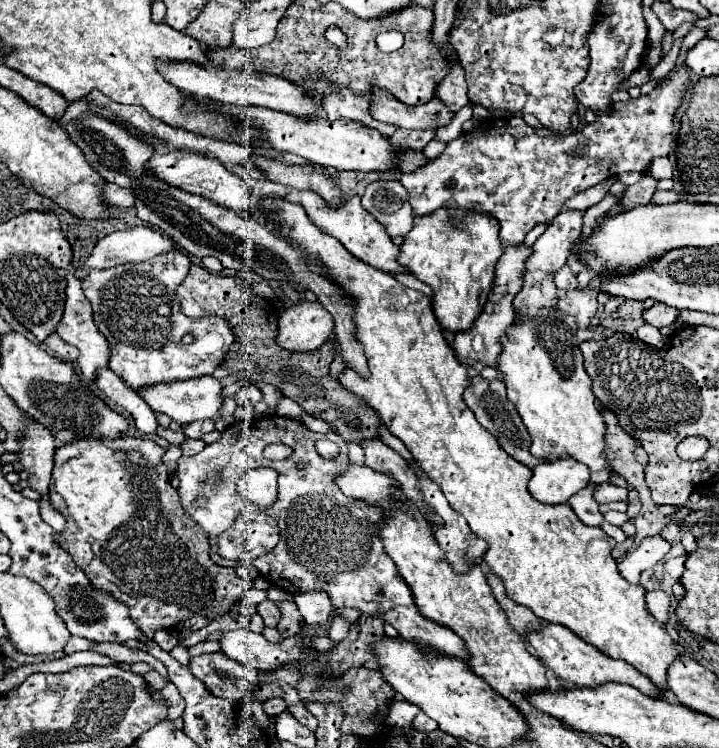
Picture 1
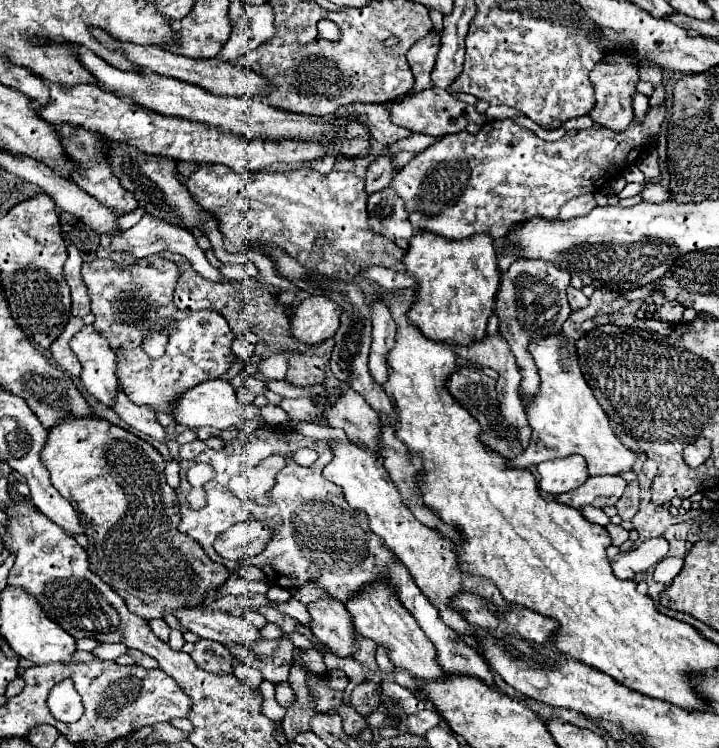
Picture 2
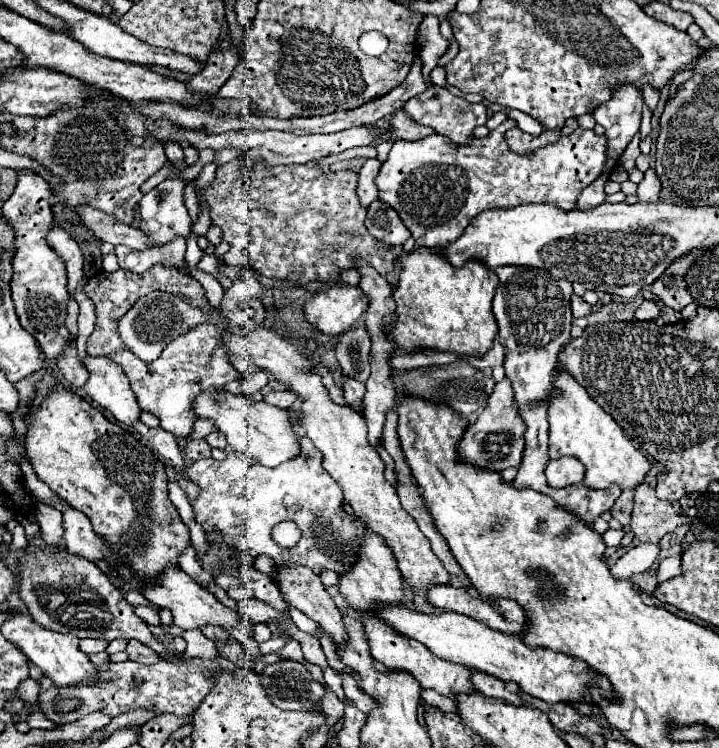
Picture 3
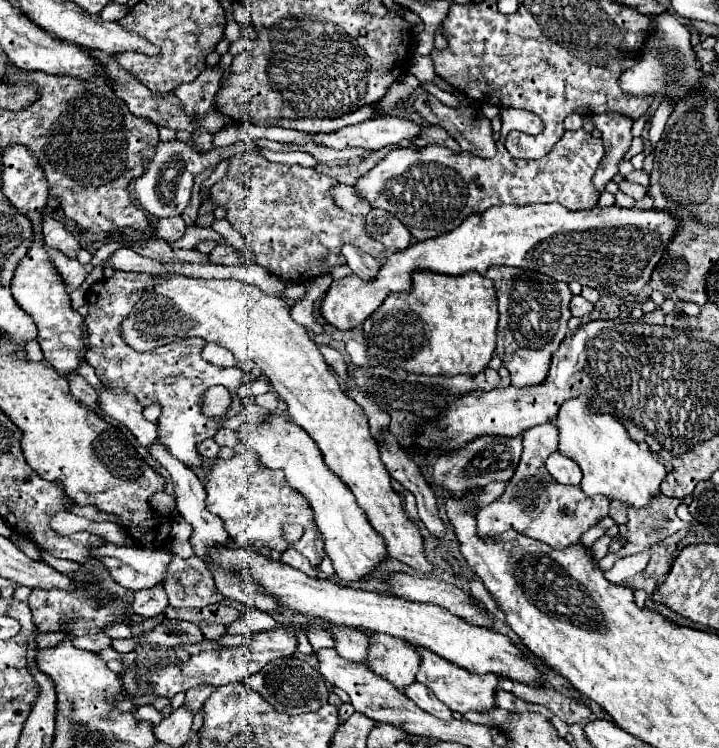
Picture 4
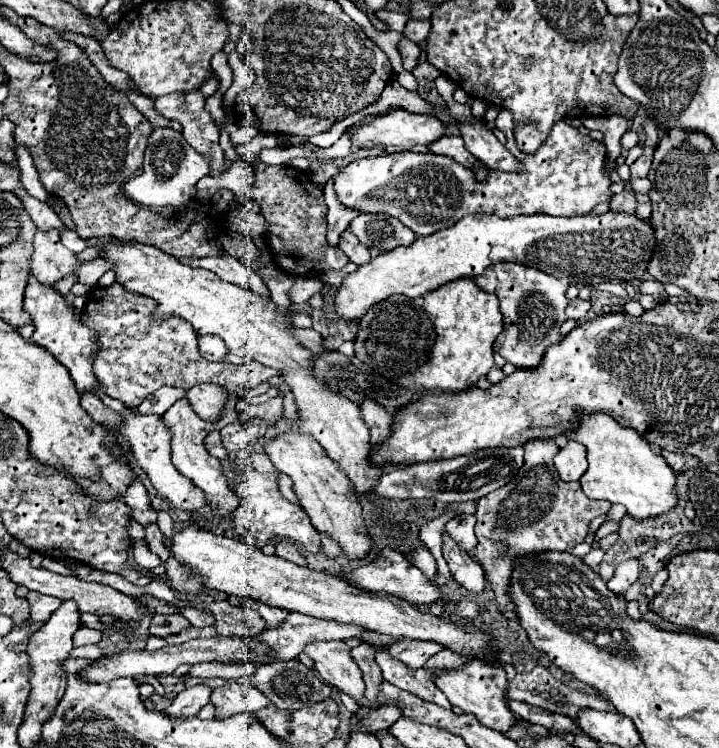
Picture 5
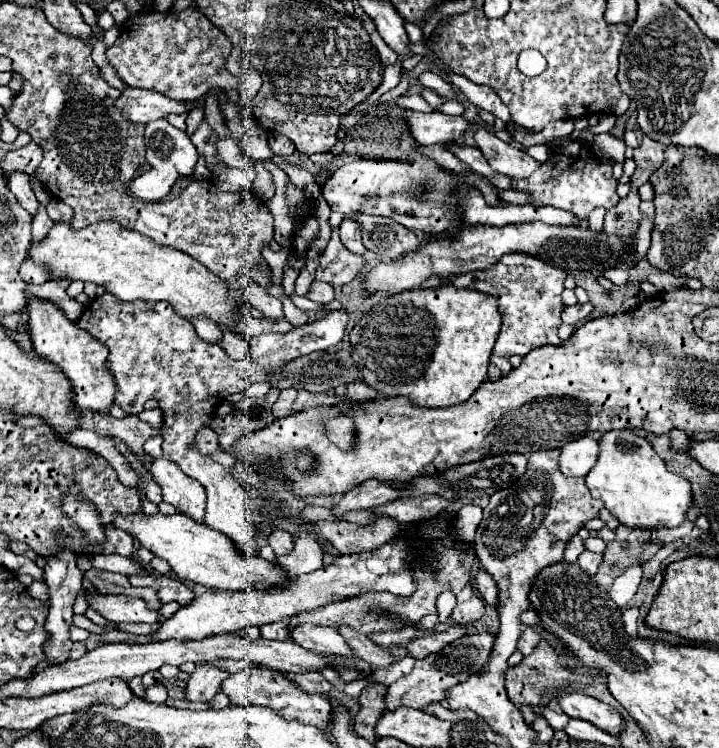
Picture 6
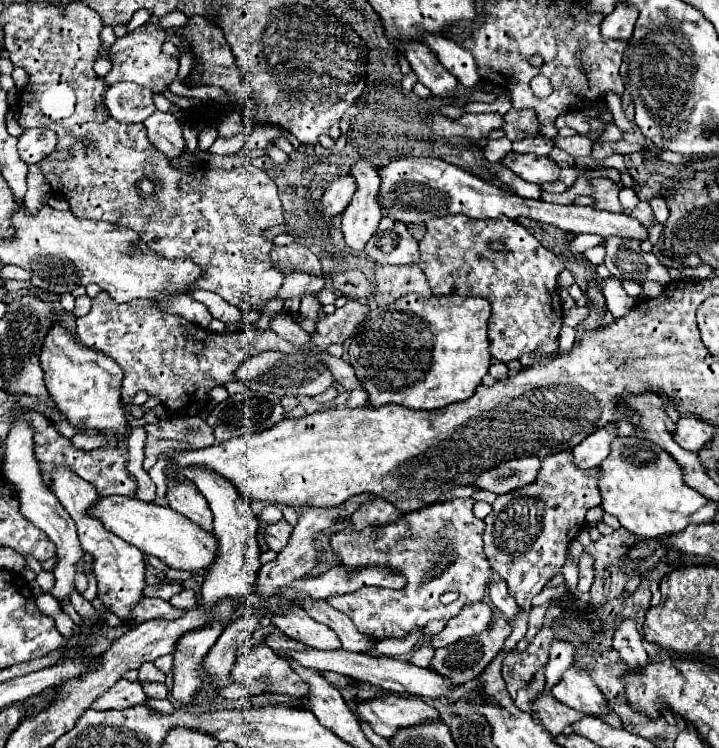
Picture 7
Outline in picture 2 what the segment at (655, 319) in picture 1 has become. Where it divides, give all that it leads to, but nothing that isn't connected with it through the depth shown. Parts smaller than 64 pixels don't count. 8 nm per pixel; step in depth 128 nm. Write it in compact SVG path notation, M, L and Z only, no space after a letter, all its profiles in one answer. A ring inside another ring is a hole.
M652 290L652 300L656 304L656 312L658 316L652 318L660 318L662 322L680 322L684 306L682 304L672 304L670 300L664 300L664 296L660 296L660 290Z

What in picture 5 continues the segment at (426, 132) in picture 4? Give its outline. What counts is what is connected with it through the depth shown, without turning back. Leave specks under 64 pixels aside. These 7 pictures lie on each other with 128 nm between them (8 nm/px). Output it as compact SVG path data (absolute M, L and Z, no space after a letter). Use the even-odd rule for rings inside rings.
M442 136L440 140L432 142L428 148L430 148L430 152L446 154L448 158L454 158L456 162L460 162L462 166L468 166L468 168L476 170L478 180L484 180L484 176L488 174L486 166L480 160L476 160L472 154L468 154L468 150L464 148L464 142L462 142L460 136Z

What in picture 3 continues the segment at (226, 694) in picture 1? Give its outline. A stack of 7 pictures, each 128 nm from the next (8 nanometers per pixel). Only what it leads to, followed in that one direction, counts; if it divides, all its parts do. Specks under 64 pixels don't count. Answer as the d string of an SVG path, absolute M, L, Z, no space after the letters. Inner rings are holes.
M184 630L182 638L186 640L184 656L202 656L202 658L214 658L218 654L212 640L208 640L200 630Z

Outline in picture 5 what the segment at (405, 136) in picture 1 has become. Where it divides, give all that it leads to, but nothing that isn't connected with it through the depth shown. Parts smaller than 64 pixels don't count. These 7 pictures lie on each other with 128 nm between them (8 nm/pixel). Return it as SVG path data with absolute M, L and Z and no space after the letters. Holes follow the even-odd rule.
M328 180L326 188L324 188L324 200L326 200L326 206L328 206L328 212L330 212L330 224L328 224L328 244L330 246L338 246L338 238L340 238L340 232L344 232L348 228L348 224L360 214L356 210L350 210L350 208L344 208L338 198L336 198L336 192L332 188L332 180Z

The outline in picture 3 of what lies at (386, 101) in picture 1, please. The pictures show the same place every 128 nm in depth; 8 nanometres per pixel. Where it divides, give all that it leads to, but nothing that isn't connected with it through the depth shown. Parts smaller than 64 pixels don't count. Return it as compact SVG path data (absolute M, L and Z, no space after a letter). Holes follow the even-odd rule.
M438 86L426 88L420 96L414 96L412 100L408 100L408 104L404 104L404 112L412 116L418 124L430 126L438 134L450 138L454 144L464 144L464 146L468 144L468 140L474 138L474 128L484 126L488 120L484 104L470 104L464 98L454 96L450 90L438 88Z

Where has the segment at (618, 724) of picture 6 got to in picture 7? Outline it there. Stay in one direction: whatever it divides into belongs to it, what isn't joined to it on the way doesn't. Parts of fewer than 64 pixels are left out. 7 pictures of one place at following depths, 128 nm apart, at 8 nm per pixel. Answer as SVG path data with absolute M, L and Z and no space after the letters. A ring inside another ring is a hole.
M572 664L562 680L552 688L552 694L562 702L568 704L574 710L580 710L584 714L608 714L608 704L600 688L590 676L590 670L586 666Z

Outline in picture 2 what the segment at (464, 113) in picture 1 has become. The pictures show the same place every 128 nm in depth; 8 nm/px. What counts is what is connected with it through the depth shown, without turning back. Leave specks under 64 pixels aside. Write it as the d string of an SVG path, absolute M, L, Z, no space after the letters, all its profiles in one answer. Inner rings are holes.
M412 133L408 138L399 140L391 145L386 146L382 150L381 155L397 153L402 150L419 153L434 144L437 139L437 137L433 136Z

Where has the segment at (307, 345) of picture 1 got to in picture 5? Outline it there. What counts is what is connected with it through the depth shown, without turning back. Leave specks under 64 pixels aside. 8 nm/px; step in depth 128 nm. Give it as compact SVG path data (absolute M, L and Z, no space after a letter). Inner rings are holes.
M490 214L464 216L454 228L418 238L410 246L384 252L348 274L336 294L336 312L346 320L358 320L380 300L404 294L424 296L442 284L458 278L476 278L496 262L520 262L556 278L570 280L640 280L654 252L654 230L650 222L628 214L586 214L586 216L514 216L498 218Z

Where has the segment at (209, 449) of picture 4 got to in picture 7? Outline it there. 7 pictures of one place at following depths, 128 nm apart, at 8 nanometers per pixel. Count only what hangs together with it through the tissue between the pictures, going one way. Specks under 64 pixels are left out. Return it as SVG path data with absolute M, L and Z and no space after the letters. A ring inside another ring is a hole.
M172 416L154 424L146 424L144 428L148 432L144 470L150 470L162 452L198 450L216 444L212 428L198 416ZM86 432L86 434L74 434L70 438L70 442L80 448L80 450L92 450L92 448L102 448L104 446L104 436L94 434L94 432Z

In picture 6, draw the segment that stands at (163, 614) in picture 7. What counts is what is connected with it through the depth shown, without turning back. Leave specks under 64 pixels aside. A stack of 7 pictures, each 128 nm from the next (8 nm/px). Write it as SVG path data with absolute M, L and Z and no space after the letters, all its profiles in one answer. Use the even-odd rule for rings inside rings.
M86 594L88 604L98 610L108 622L120 624L120 622L148 622L156 624L160 618L158 610L152 610L146 600L142 598L130 598L124 594L116 596L104 596L104 594Z

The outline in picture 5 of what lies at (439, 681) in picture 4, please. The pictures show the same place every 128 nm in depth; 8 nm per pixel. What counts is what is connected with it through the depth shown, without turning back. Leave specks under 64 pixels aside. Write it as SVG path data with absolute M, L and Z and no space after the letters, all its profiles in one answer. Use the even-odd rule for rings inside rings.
M476 658L462 670L444 670L440 672L440 676L436 676L436 686L446 694L452 706L458 706L462 712L474 714L484 726L498 732L508 732L512 726L516 726L516 716L506 702L506 670L498 660Z

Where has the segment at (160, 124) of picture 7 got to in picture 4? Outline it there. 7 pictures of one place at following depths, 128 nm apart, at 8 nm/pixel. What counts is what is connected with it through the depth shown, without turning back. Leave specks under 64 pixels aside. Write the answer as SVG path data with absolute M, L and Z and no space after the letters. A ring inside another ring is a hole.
M180 140L158 142L156 152L154 152L146 172L134 182L134 196L148 214L154 214L158 218L178 216L178 214L184 212L184 208L190 202L194 178L198 174L202 174L204 170L218 164L220 158L232 158L236 154L242 154L242 152L250 150L250 148L252 148L252 144L242 142L242 140L232 144L232 146L226 146L226 148L214 148L210 152L198 152L198 150L194 150L192 146L188 146L186 142L180 142Z

